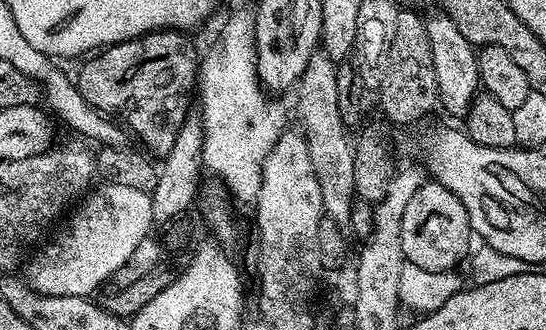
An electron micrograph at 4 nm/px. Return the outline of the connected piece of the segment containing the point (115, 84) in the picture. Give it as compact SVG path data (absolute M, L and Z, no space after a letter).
M159 29L156 33L132 37L129 41L120 41L118 45L94 52L86 60L90 61L75 73L75 84L83 99L87 99L87 103L91 103L91 107L100 113L120 122L132 136L134 133L142 141L140 144L144 152L157 159L164 159L174 146L175 137L183 127L185 117L191 112L189 96L194 96L198 84L199 50L185 37L188 36L176 29Z

